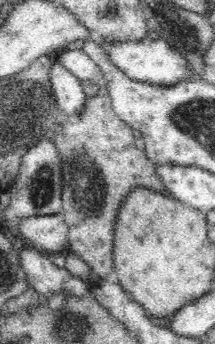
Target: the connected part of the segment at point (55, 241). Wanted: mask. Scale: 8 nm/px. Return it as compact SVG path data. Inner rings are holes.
M63 214L45 215L38 217L26 217L20 219L18 230L30 243L32 248L42 253L67 253L69 246L69 227L63 218Z

